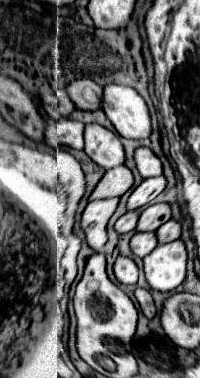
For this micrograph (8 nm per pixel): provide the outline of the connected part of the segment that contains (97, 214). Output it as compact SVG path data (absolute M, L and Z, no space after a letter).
M101 199L101 201L89 201L83 217L81 217L81 229L85 233L85 239L91 249L101 251L101 247L107 241L107 223L111 215L117 209L119 199Z

